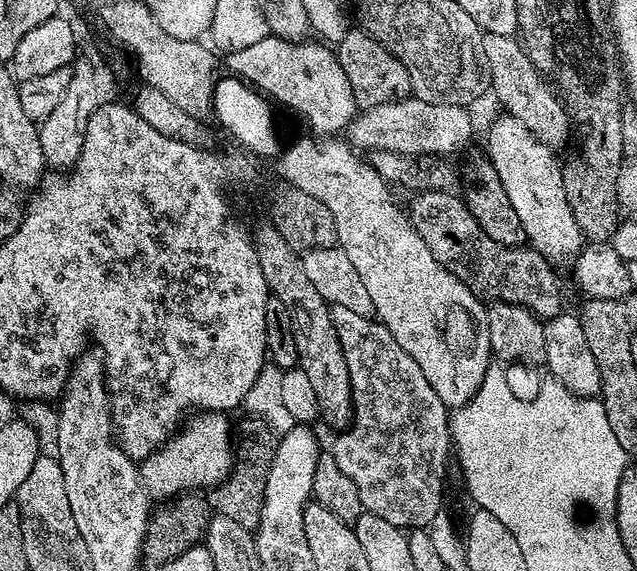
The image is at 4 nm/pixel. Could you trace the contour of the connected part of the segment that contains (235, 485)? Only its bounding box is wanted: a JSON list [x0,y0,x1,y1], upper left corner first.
[209,417,280,529]

